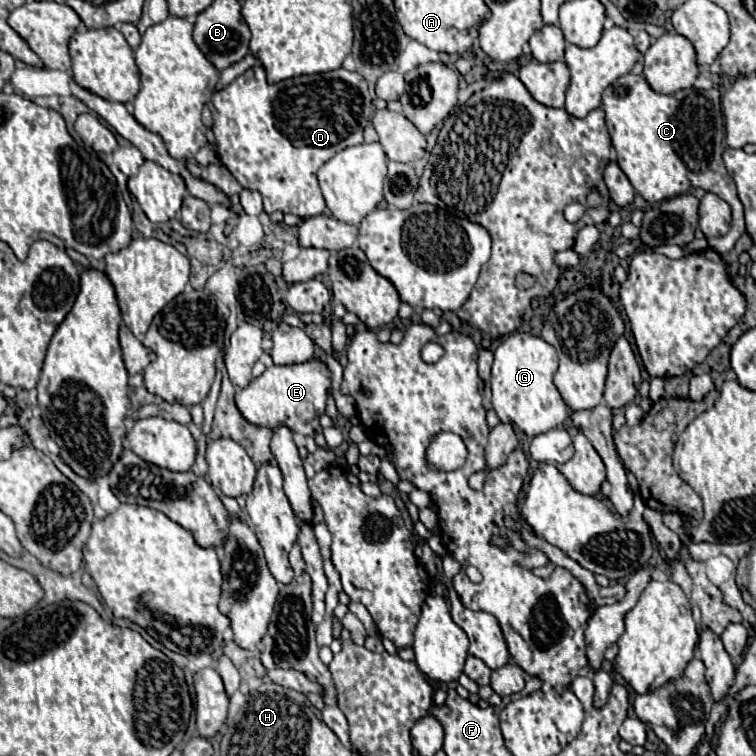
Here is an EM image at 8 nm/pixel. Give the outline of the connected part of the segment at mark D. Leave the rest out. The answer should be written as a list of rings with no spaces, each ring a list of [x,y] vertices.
[[[255,64],[229,86],[215,92],[209,100],[209,110],[213,114],[213,132],[219,160],[243,188],[257,190],[263,196],[265,212],[273,214],[275,210],[281,210],[283,214],[291,212],[301,218],[311,218],[323,214],[327,208],[317,184],[317,170],[337,152],[363,142],[363,130],[373,112],[373,104],[367,82],[357,72],[337,68],[323,74],[289,78],[269,86],[263,66]]]

